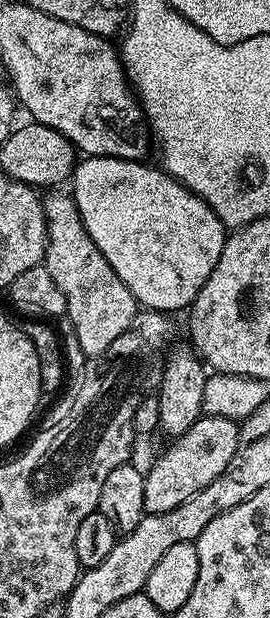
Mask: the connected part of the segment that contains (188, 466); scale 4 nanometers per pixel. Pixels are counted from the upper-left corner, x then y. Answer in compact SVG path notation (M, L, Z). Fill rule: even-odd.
M203 415L198 422L184 435L173 438L170 446L155 459L144 473L144 507L146 513L163 513L172 511L172 507L180 507L188 499L192 499L228 463L232 463L232 455L236 455L238 446L239 422L228 419L224 415Z

